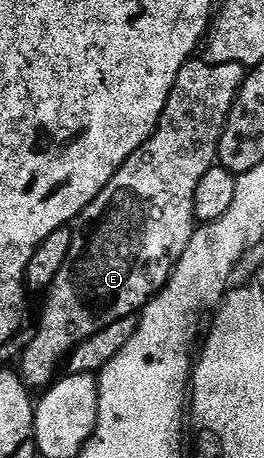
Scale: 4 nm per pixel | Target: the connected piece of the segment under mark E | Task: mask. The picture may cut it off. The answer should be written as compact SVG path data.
M190 61L179 69L175 85L167 97L167 105L159 117L157 127L145 144L107 181L107 185L73 220L73 244L59 277L49 286L44 296L45 308L41 311L41 324L37 332L19 355L19 374L26 387L45 389L58 378L57 366L68 360L69 354L87 337L95 337L99 329L115 325L115 321L136 316L147 306L153 296L165 288L174 267L183 257L195 230L193 210L195 189L203 173L217 163L217 146L225 128L225 118L233 107L237 90L243 85L246 68L232 63L215 65L204 61Z

